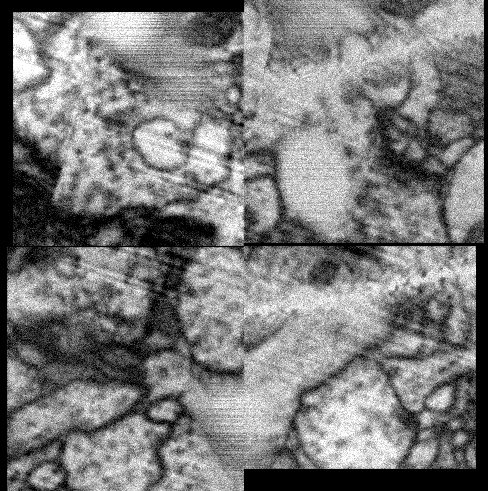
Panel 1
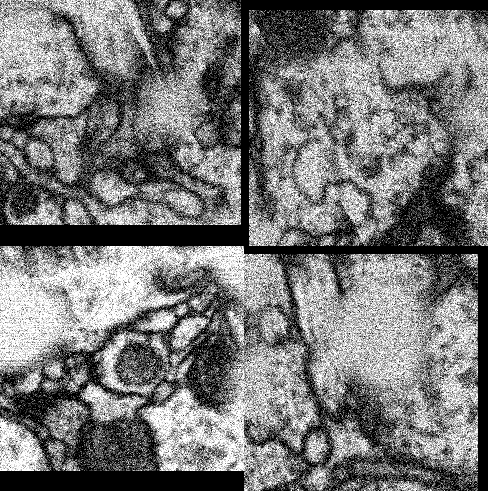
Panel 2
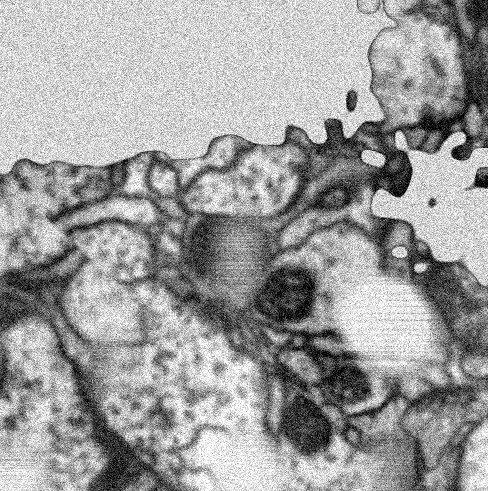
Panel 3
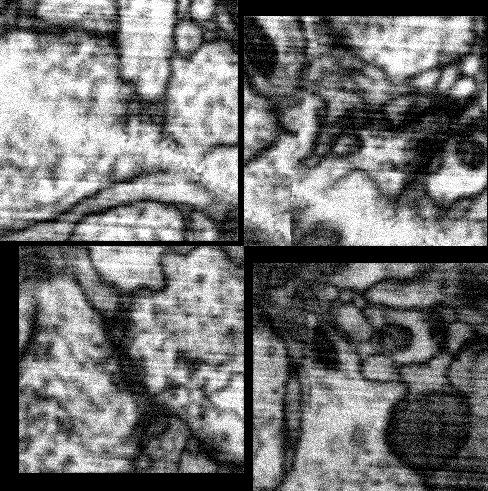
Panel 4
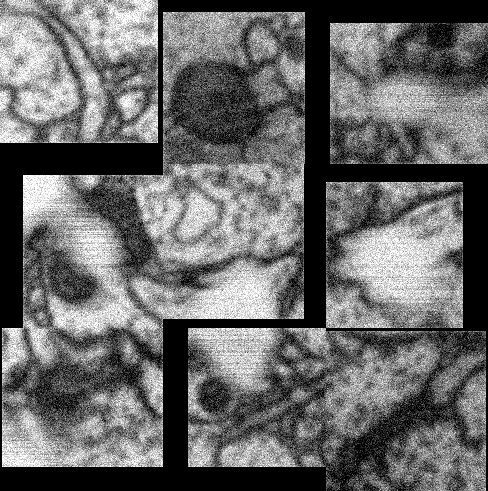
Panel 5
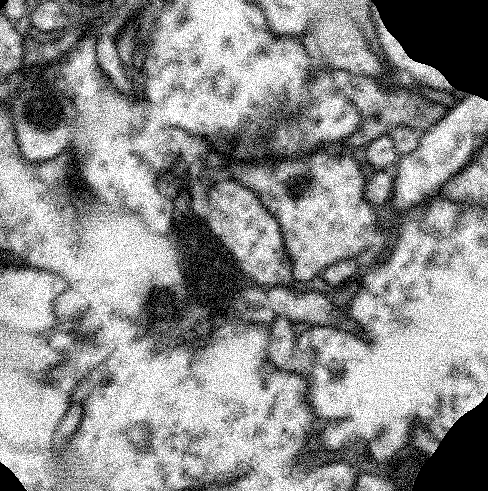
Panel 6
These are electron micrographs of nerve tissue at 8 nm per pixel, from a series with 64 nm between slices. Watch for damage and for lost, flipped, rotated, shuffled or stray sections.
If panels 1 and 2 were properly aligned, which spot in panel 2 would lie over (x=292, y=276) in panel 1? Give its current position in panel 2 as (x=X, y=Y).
(x=210, y=56)

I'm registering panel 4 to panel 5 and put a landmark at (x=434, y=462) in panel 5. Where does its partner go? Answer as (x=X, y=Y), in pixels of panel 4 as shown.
(x=168, y=322)

